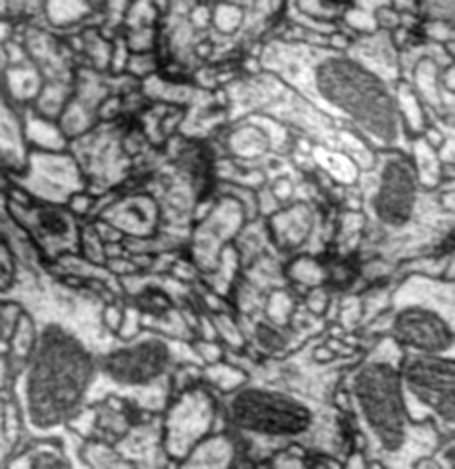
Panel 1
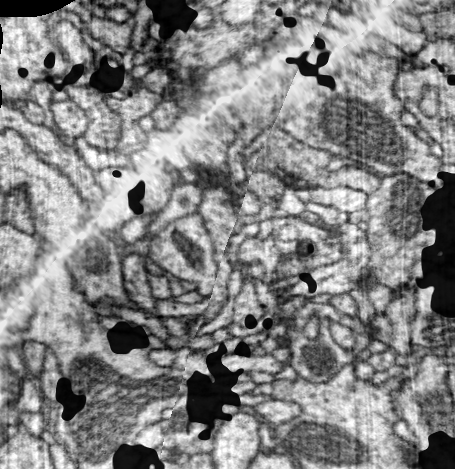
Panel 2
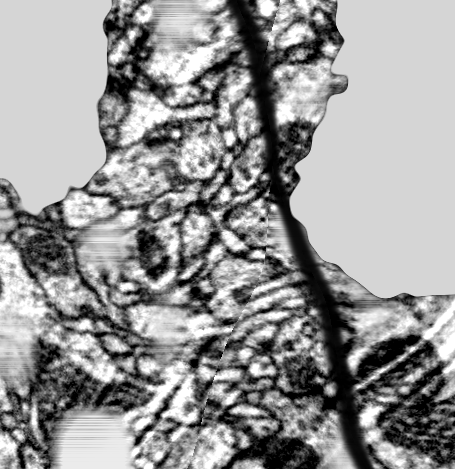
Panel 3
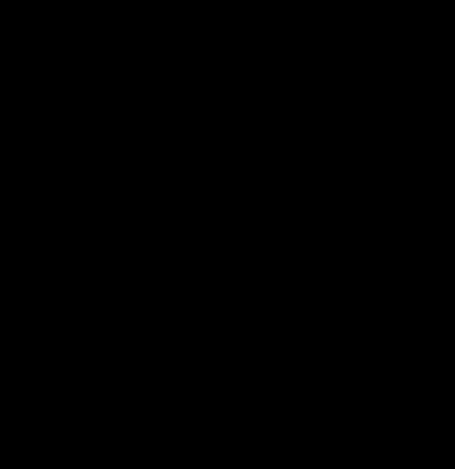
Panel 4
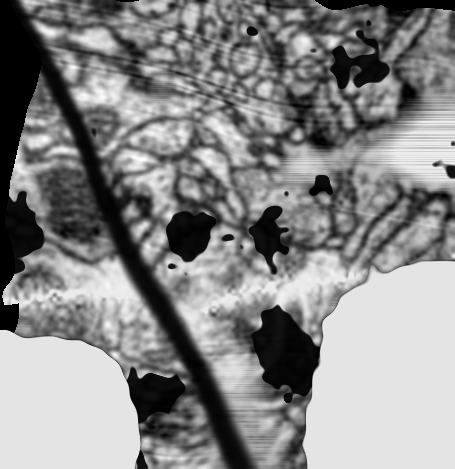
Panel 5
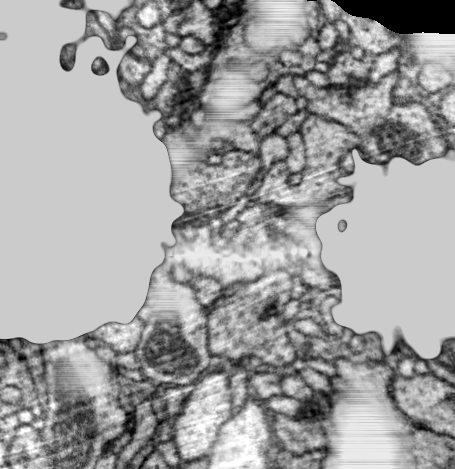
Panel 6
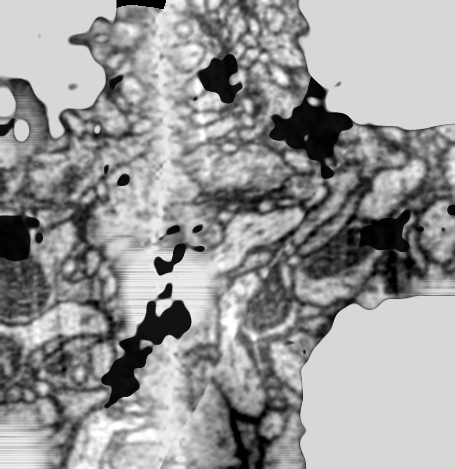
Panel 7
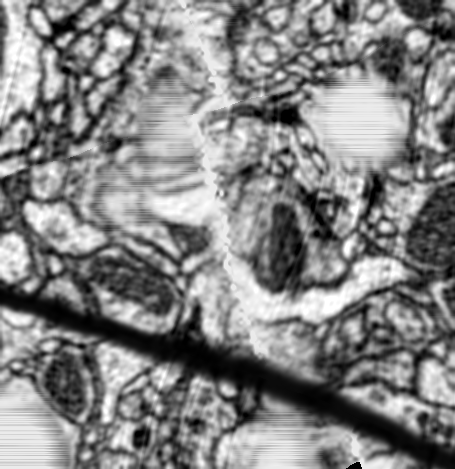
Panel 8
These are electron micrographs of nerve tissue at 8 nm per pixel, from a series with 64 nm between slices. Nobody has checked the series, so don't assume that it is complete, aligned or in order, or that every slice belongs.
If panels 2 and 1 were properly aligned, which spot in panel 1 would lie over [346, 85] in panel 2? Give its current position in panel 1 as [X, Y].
[346, 52]

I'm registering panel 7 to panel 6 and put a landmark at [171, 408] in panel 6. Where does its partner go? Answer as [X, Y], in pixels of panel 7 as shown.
[265, 364]

